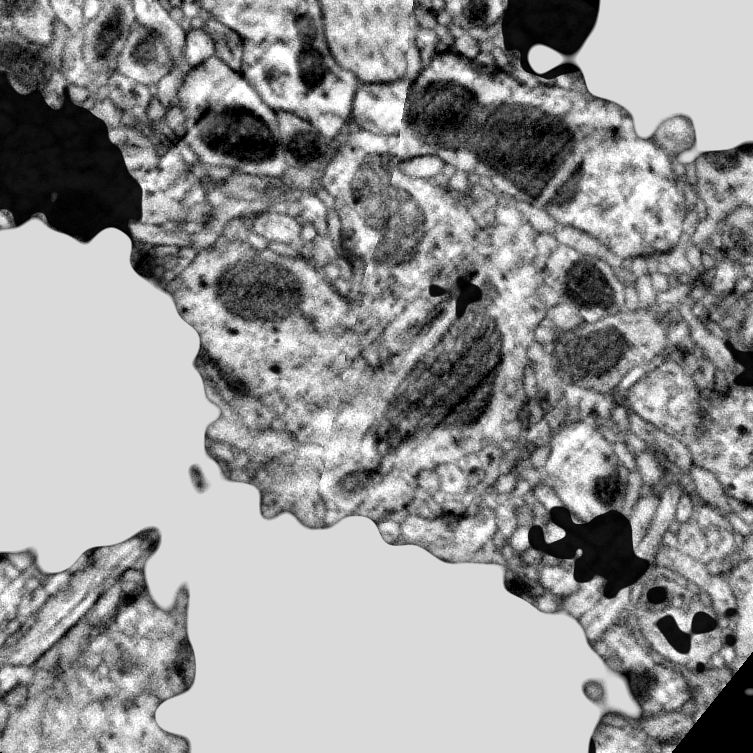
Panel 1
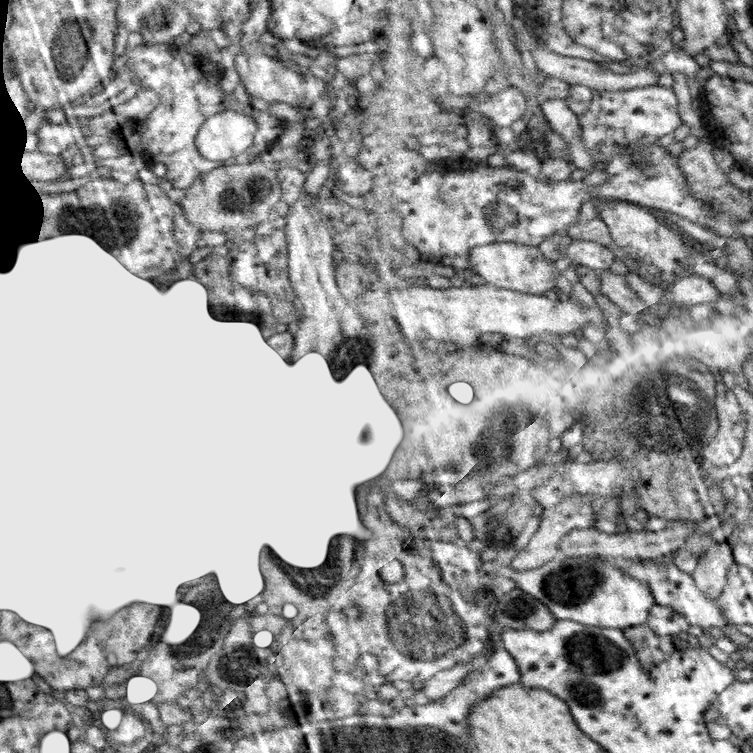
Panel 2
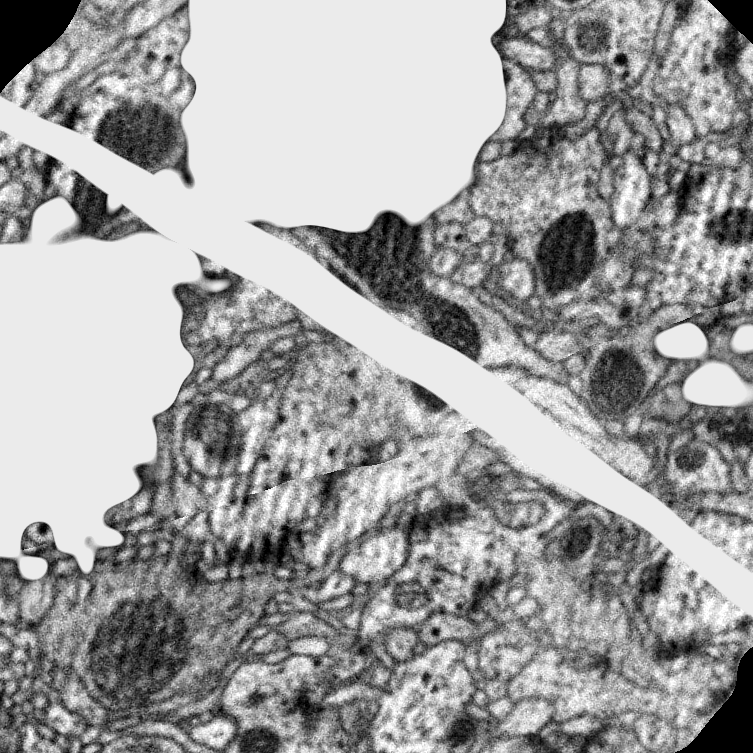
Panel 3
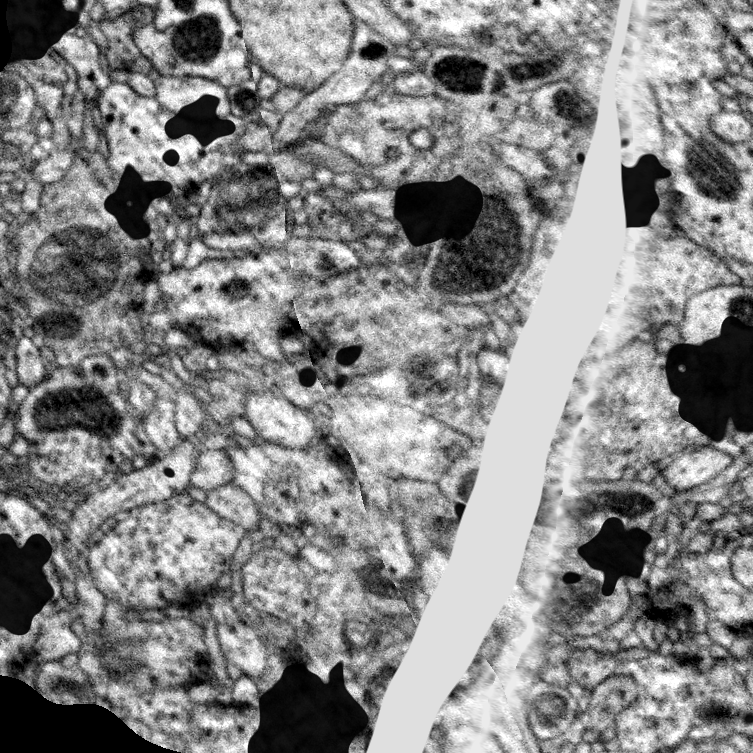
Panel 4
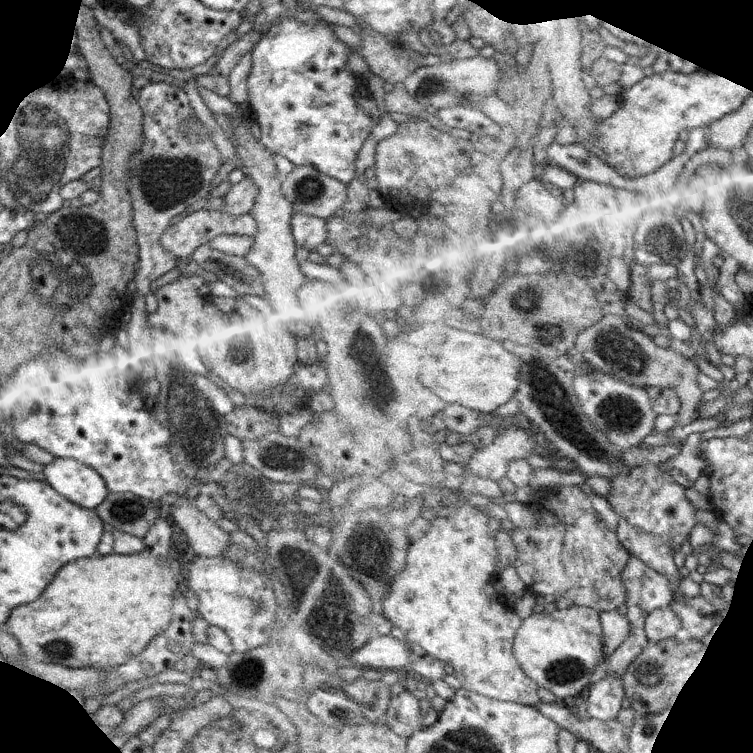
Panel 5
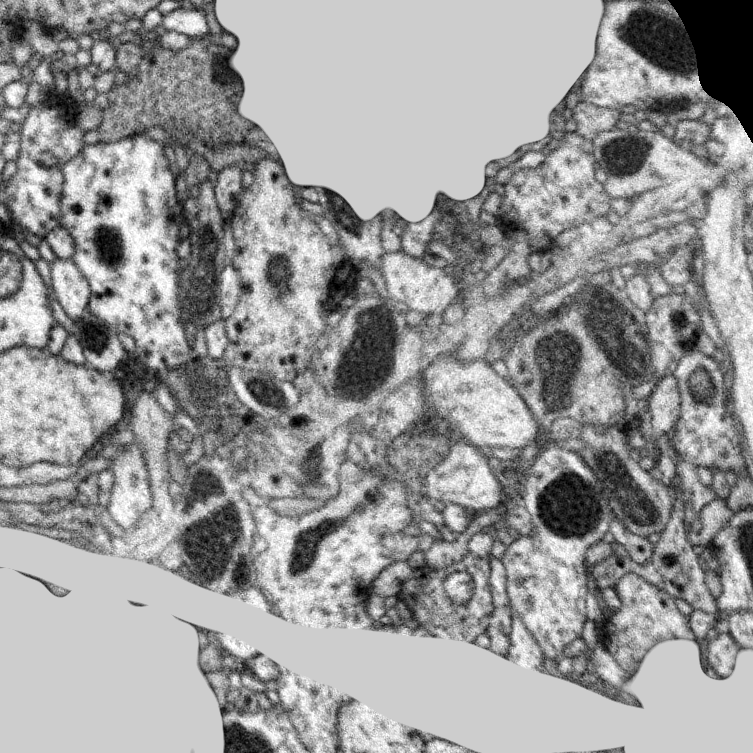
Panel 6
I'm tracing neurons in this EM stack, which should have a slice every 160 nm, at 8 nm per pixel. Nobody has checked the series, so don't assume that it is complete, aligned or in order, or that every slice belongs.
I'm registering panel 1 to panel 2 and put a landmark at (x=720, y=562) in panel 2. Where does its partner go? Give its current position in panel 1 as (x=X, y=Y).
(x=119, y=70)

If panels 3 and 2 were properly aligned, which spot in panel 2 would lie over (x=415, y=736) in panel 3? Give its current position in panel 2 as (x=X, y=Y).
(x=609, y=119)

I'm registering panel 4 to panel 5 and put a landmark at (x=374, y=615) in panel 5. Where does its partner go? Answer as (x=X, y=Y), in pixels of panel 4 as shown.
(x=516, y=201)

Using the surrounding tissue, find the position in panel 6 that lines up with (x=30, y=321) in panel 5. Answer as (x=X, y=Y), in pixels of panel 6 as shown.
(x=145, y=118)

